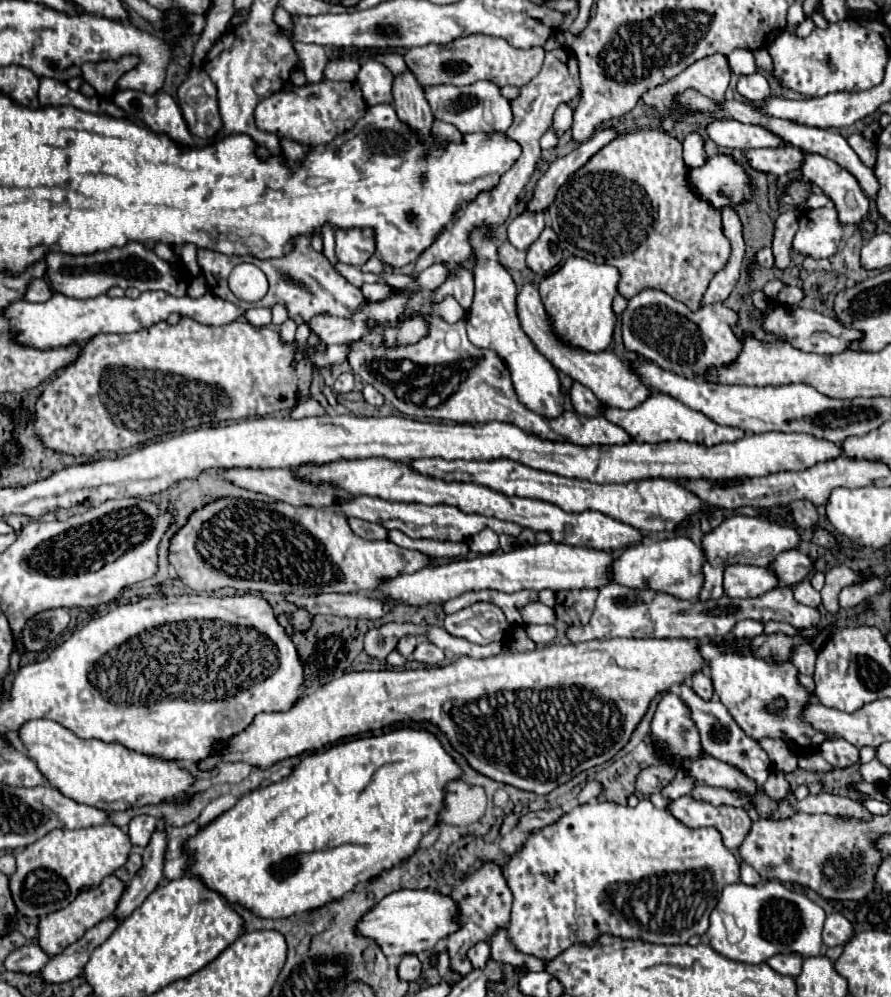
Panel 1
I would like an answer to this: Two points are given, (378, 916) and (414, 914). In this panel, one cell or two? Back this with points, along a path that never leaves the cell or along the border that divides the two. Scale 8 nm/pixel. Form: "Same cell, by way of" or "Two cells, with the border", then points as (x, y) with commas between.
Same cell, by way of (396, 916)

